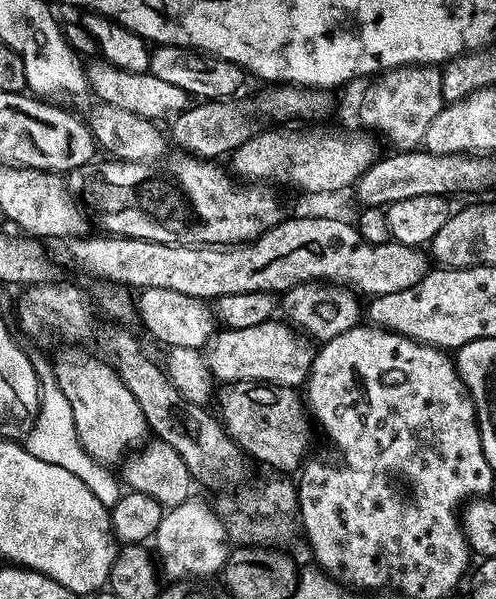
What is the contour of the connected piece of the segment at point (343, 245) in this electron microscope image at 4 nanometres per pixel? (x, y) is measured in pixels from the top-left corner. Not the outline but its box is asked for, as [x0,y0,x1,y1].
[53,217,429,301]

